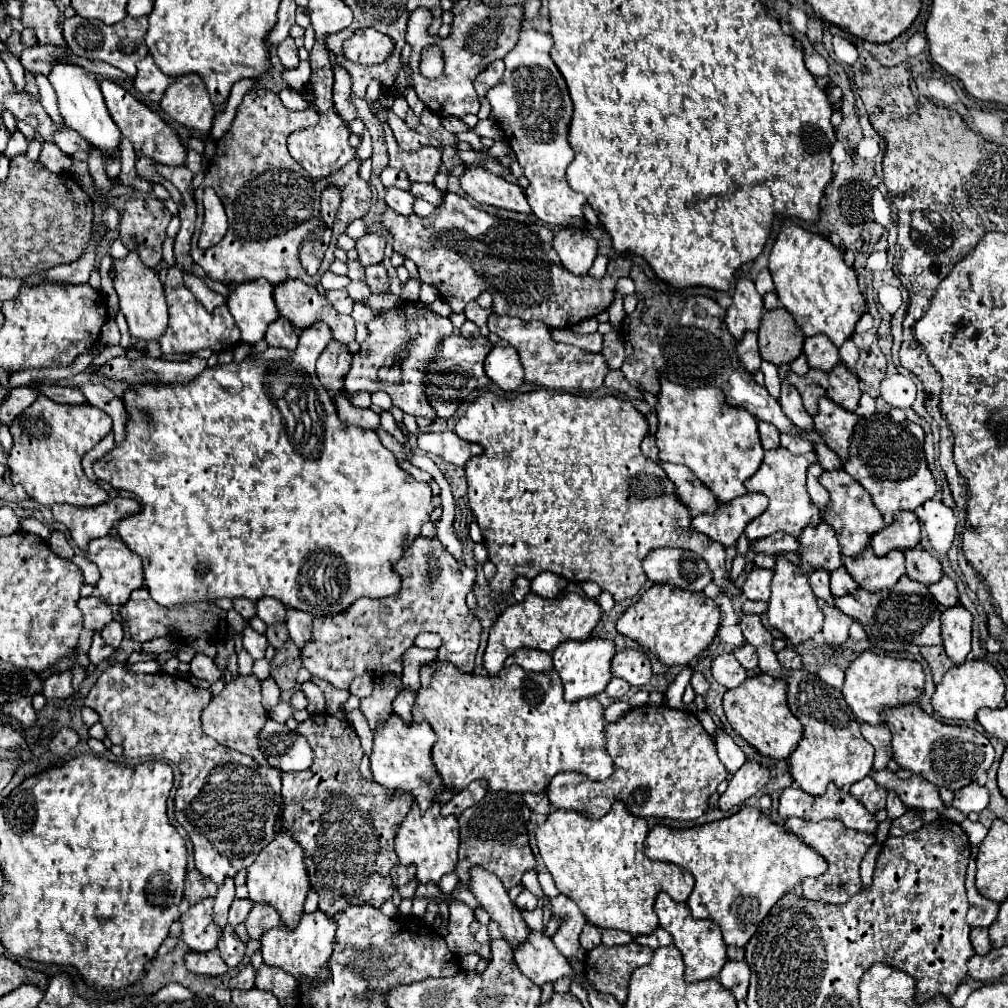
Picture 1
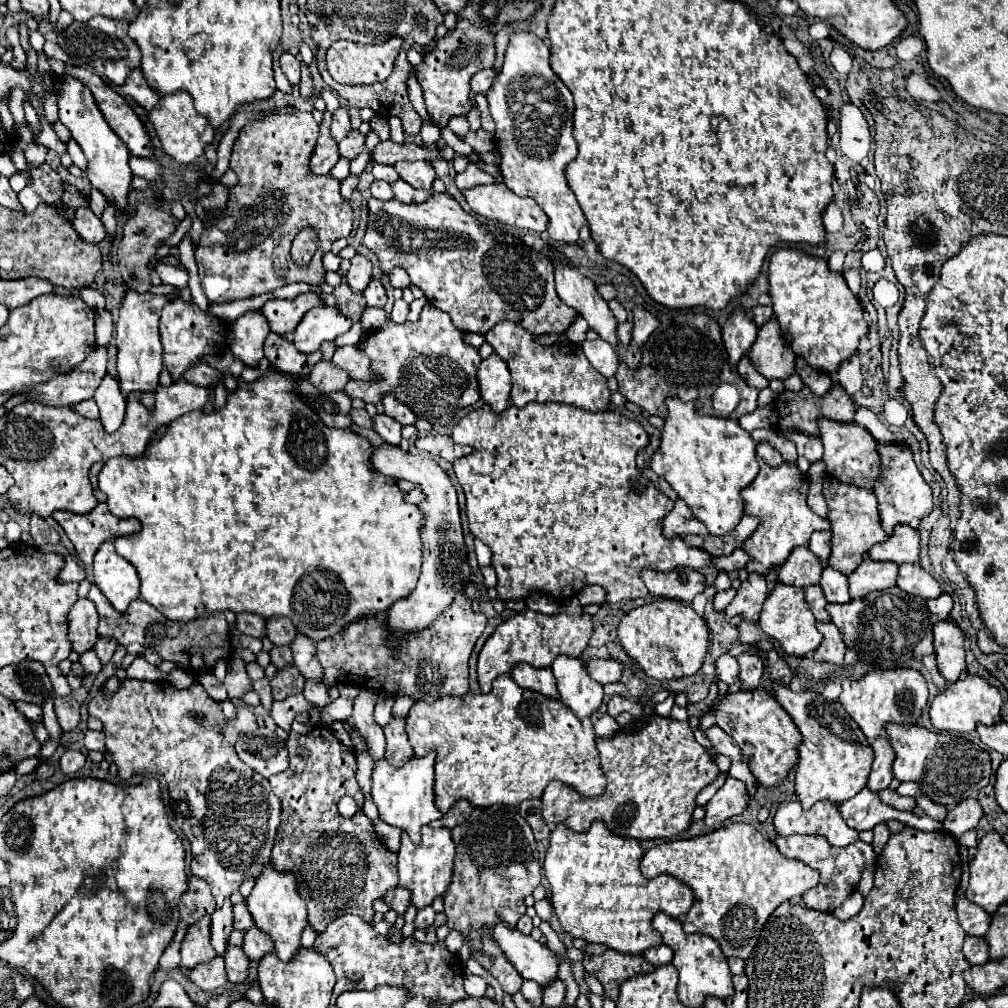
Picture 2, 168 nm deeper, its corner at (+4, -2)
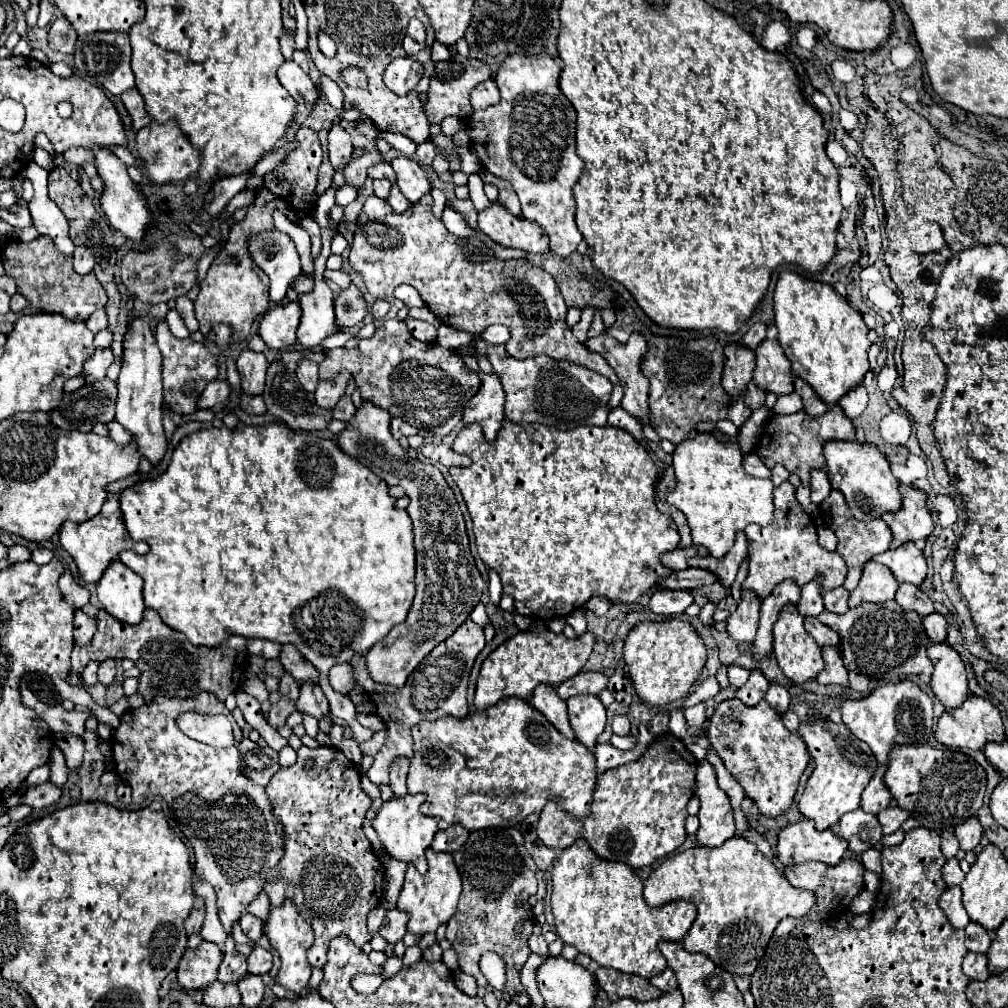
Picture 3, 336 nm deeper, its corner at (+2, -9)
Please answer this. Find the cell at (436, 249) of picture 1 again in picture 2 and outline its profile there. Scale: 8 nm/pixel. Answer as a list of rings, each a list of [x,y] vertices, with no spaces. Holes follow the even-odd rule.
[[[436,193],[436,195],[432,195],[428,201],[424,201],[424,203],[420,203],[420,205],[406,205],[406,203],[400,203],[398,199],[390,199],[390,201],[368,199],[368,227],[366,227],[366,235],[364,235],[364,239],[362,239],[362,245],[376,253],[378,265],[380,265],[380,269],[382,269],[382,275],[388,277],[390,271],[392,271],[394,267],[402,267],[402,269],[410,275],[410,281],[412,281],[418,289],[422,289],[422,293],[426,295],[426,299],[428,299],[436,309],[446,311],[446,313],[450,315],[450,319],[454,321],[454,325],[456,325],[460,331],[464,331],[464,333],[480,333],[480,335],[486,335],[486,331],[490,331],[498,321],[514,321],[514,323],[522,325],[522,329],[530,331],[532,335],[564,333],[564,331],[570,327],[570,323],[574,321],[574,317],[578,315],[572,307],[564,305],[564,303],[558,299],[558,295],[556,295],[556,289],[554,289],[554,265],[552,265],[552,261],[548,261],[548,259],[540,259],[540,261],[536,259],[536,261],[532,261],[530,257],[526,257],[526,255],[530,253],[530,249],[528,249],[524,243],[520,243],[518,239],[514,239],[514,237],[510,237],[510,235],[490,235],[490,233],[486,233],[486,231],[482,229],[482,225],[478,223],[478,219],[476,219],[474,215],[466,213],[466,211],[458,205],[458,201],[456,201],[452,195],[448,195],[448,193]]]

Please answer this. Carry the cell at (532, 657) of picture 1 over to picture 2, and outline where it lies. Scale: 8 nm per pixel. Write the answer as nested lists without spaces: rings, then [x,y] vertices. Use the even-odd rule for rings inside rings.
[[[520,663],[512,671],[512,679],[522,689],[530,689],[530,691],[536,691],[536,693],[540,693],[544,697],[550,697],[550,699],[560,701],[558,689],[556,689],[556,681],[554,681],[554,675],[552,675],[552,669],[532,669],[530,665],[522,665]]]

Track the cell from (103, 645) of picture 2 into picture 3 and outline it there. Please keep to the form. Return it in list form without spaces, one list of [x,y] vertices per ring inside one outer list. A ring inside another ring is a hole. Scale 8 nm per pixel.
[[[108,658],[108,660],[104,660],[102,664],[100,664],[100,672],[98,672],[98,680],[102,682],[102,684],[110,684],[112,680],[114,680],[114,674],[116,674],[116,668],[114,668],[114,660],[112,658]]]

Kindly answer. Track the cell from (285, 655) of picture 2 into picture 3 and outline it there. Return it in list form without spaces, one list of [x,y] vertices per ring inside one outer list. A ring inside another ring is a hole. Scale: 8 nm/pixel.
[[[284,672],[284,674],[280,676],[280,694],[282,694],[282,696],[288,696],[288,698],[296,700],[298,688],[300,688],[300,684],[298,684],[288,672]]]

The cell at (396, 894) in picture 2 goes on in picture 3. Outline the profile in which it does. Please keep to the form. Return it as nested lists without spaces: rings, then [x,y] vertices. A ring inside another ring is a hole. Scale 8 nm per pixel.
[[[398,908],[386,910],[384,924],[380,926],[380,934],[382,934],[390,944],[396,944],[396,942],[402,940],[402,936],[406,934],[406,924],[408,924],[408,912],[400,912]]]

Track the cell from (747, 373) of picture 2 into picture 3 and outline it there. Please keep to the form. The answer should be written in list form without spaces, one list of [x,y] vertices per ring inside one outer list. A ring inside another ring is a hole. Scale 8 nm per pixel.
[[[750,382],[748,388],[746,388],[746,396],[744,396],[746,406],[748,406],[750,410],[756,410],[756,408],[760,408],[760,406],[764,404],[764,398],[766,398],[766,392],[760,390],[754,382]]]

